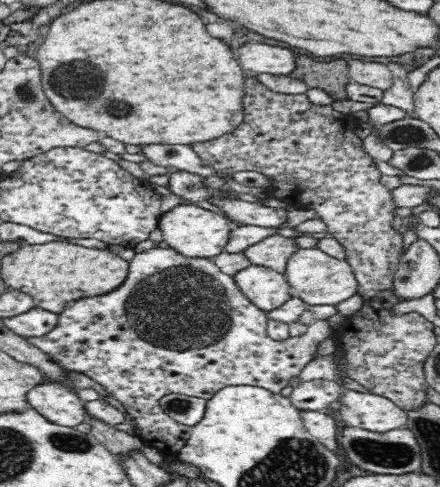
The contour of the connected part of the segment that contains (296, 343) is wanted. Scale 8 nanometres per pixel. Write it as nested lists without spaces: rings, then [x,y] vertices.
[[[155,246],[155,248],[137,253],[134,258],[129,261],[127,278],[116,290],[105,293],[104,295],[90,296],[68,302],[64,311],[58,314],[56,327],[54,327],[49,334],[43,335],[42,337],[33,337],[28,340],[32,345],[39,347],[44,353],[51,355],[51,357],[66,370],[77,371],[78,373],[90,376],[90,379],[99,383],[108,393],[111,393],[114,398],[118,399],[126,408],[128,415],[134,418],[137,430],[136,435],[144,441],[145,446],[154,448],[164,447],[166,443],[174,441],[174,451],[172,451],[172,453],[176,453],[176,451],[180,452],[182,447],[185,447],[189,437],[189,429],[186,425],[181,425],[173,421],[169,415],[164,415],[164,413],[160,411],[161,403],[154,403],[154,401],[160,401],[162,397],[168,394],[184,394],[209,400],[221,389],[237,385],[262,387],[270,392],[274,392],[274,394],[280,394],[280,390],[288,385],[288,381],[290,381],[292,377],[298,377],[302,369],[312,361],[312,355],[314,355],[314,351],[316,351],[319,343],[333,333],[332,328],[328,326],[326,320],[319,321],[315,319],[315,321],[306,328],[301,329],[301,332],[298,332],[296,335],[289,336],[282,341],[273,340],[267,334],[268,320],[269,318],[266,312],[256,307],[256,305],[242,293],[242,290],[237,286],[233,276],[222,273],[212,259],[186,257],[170,246],[168,246],[168,248]]]

